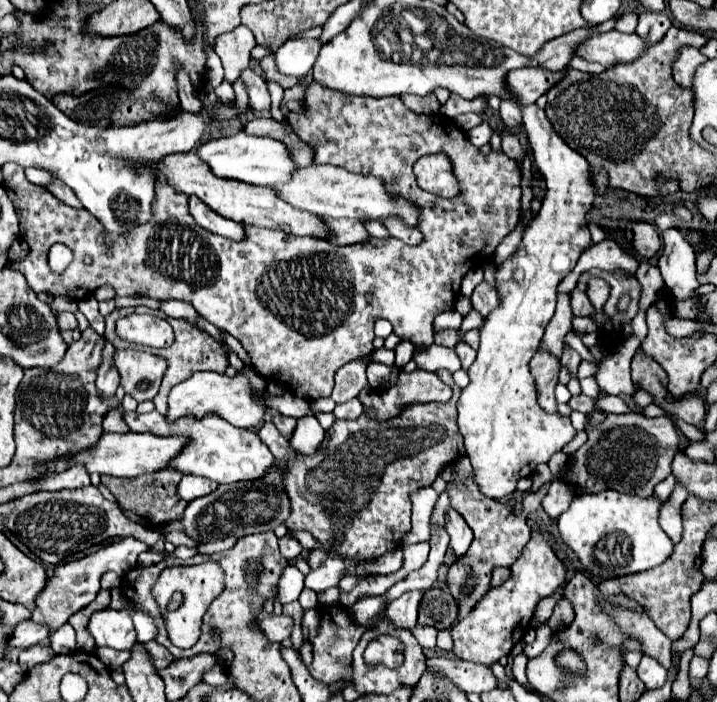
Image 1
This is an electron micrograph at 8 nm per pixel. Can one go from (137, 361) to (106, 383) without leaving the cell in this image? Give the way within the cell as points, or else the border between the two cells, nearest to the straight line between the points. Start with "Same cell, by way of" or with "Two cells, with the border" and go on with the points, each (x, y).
Two cells, with the border (116, 351), (112, 361), (113, 364), (116, 366), (118, 375), (120, 376), (120, 385)

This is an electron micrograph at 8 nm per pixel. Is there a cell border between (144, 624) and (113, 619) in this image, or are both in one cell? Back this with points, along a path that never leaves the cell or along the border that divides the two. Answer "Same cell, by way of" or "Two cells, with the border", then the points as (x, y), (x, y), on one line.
Two cells, with the border (126, 609), (129, 611), (129, 614), (131, 615), (131, 618), (133, 619), (135, 625), (135, 630), (137, 631), (137, 644)

